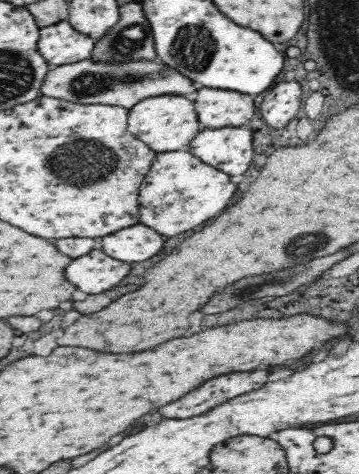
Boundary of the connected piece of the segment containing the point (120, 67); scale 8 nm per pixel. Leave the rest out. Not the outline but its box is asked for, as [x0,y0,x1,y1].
[41,56,197,110]

